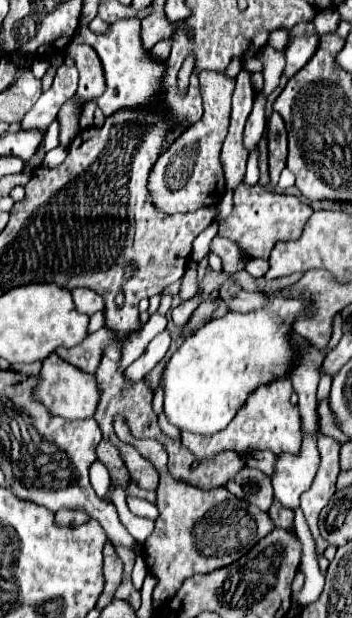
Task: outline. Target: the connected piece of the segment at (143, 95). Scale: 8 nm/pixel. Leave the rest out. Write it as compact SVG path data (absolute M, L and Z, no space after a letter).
M120 19L110 23L106 33L92 33L88 27L80 27L72 39L74 43L90 45L104 69L106 79L106 91L100 99L96 99L96 105L102 109L102 113L114 115L116 111L122 111L124 107L144 107L144 103L156 103L160 97L160 79L164 79L164 63L166 59L156 59L150 55L148 49L142 47L140 39L140 19Z

